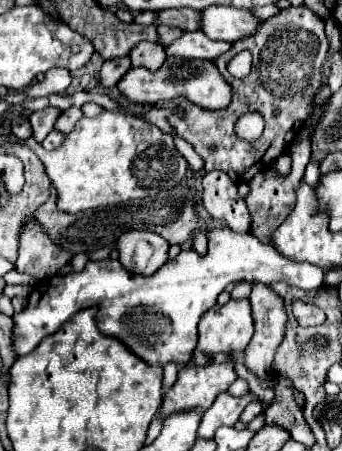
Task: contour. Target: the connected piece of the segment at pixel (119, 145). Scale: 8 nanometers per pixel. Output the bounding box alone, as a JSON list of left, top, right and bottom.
[28,111,188,213]

